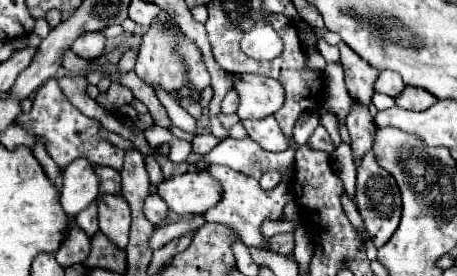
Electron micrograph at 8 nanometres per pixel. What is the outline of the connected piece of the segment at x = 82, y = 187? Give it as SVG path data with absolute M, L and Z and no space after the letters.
M78 158L64 168L64 184L60 190L60 204L64 212L74 218L98 196L98 178L94 174L92 162Z

